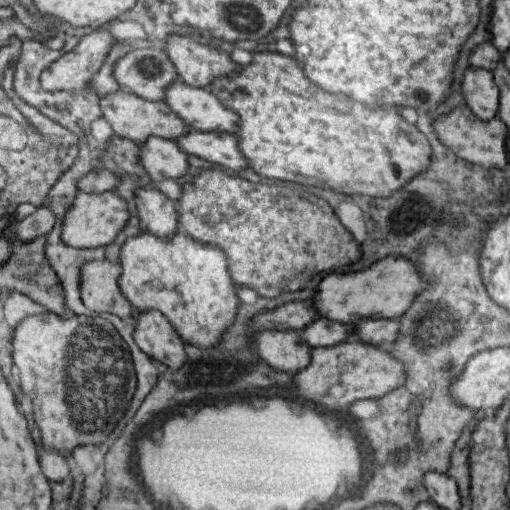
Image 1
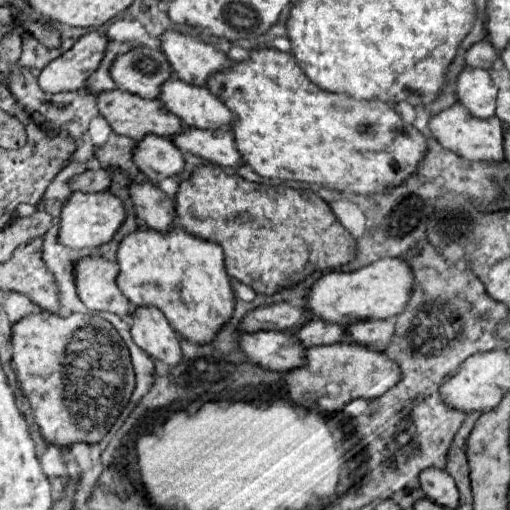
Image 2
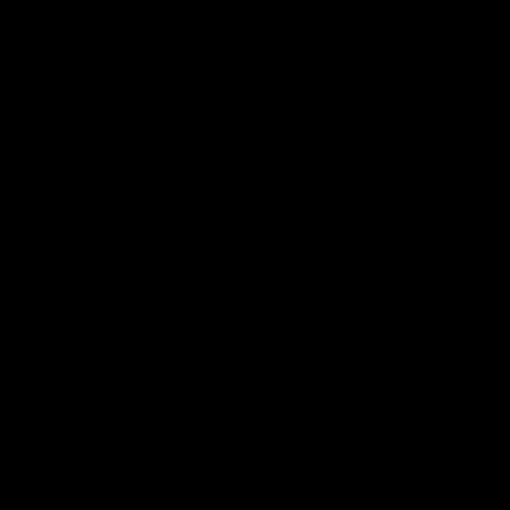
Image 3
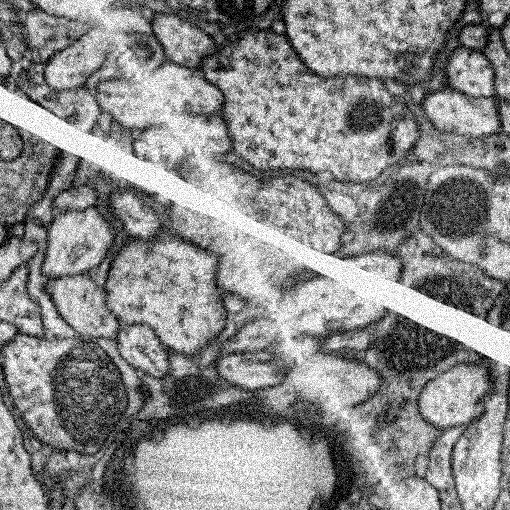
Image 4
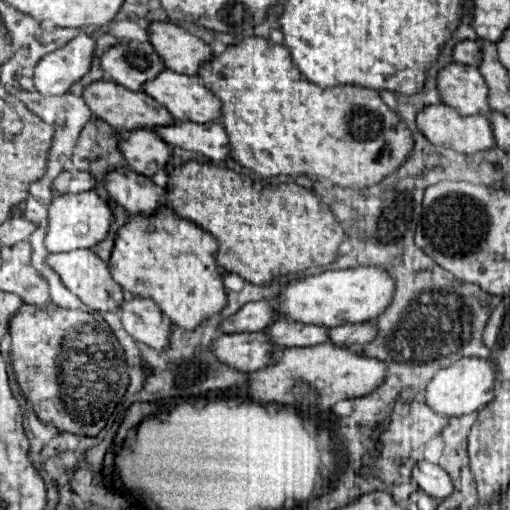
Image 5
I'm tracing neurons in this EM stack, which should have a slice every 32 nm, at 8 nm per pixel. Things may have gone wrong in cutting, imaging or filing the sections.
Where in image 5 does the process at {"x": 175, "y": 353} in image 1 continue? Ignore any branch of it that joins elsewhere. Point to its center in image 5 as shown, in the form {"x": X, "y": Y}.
{"x": 141, "y": 318}

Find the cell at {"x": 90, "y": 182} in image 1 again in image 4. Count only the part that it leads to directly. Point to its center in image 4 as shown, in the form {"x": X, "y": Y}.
{"x": 75, "y": 198}

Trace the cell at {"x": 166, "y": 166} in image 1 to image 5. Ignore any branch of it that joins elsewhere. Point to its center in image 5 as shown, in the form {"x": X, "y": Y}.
{"x": 144, "y": 150}

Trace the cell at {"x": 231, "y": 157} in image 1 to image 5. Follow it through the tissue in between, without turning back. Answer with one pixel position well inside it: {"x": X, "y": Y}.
{"x": 211, "y": 141}

